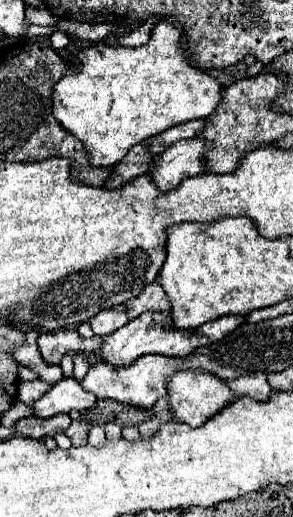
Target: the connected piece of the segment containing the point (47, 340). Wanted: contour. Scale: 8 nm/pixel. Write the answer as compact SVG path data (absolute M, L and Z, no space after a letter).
M74 328L70 330L56 330L54 334L40 334L38 338L38 348L42 358L48 364L60 364L60 358L64 354L74 354L74 352L96 352L96 348L102 346L102 338L92 336L92 338L82 338Z

